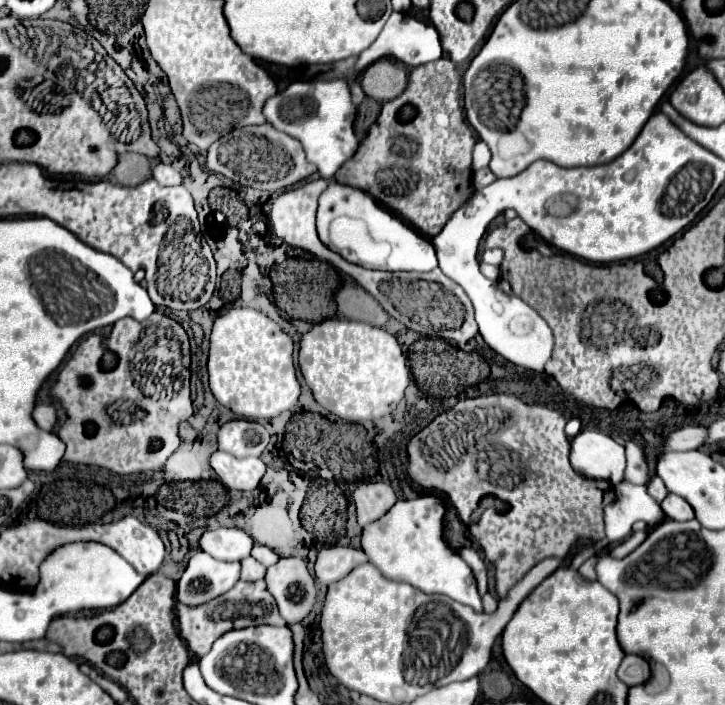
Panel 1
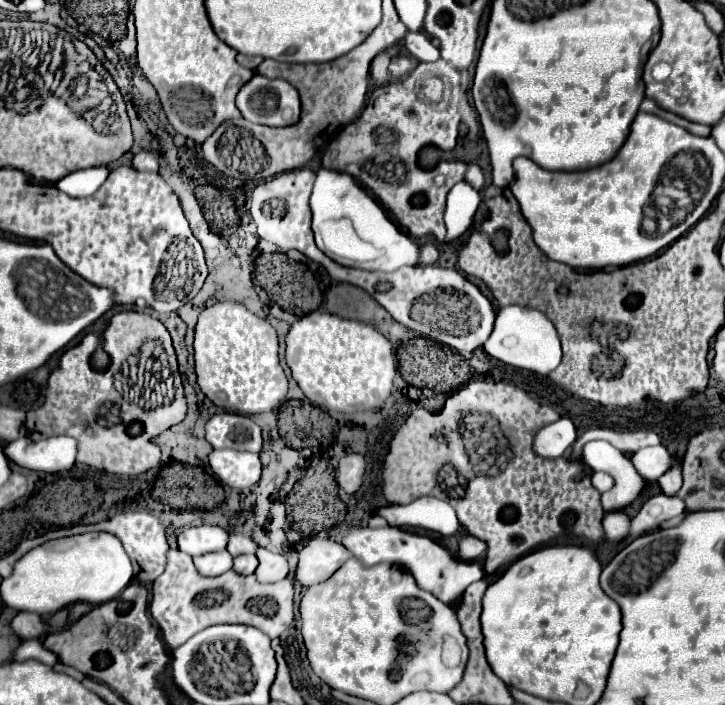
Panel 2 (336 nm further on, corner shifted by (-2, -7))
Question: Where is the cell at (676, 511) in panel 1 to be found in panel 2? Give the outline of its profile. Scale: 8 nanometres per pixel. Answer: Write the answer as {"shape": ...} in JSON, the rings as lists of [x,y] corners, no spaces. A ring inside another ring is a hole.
{"shape":[[[674,456],[674,460],[676,460],[676,468],[672,472],[666,472],[658,480],[658,484],[660,484],[660,488],[662,488],[662,492],[666,496],[676,496],[678,490],[682,488],[682,466],[680,466],[680,458]]]}

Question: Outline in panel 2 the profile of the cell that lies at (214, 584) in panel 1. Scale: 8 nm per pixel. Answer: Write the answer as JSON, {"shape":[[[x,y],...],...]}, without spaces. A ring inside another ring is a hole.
{"shape":[[[210,552],[194,558],[194,566],[202,576],[220,576],[232,570],[234,558],[228,552]]]}

